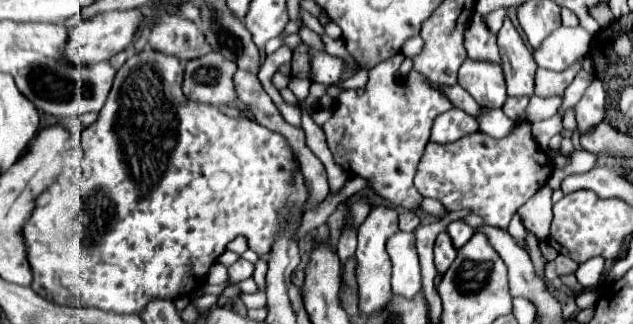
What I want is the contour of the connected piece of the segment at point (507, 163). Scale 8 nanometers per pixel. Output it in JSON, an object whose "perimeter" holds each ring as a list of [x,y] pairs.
{"perimeter":[[[519,123],[511,131],[511,135],[507,135],[501,141],[497,141],[497,139],[493,139],[493,137],[481,133],[481,131],[473,133],[473,135],[467,135],[459,141],[445,143],[445,145],[429,141],[427,149],[425,149],[425,153],[419,161],[419,169],[417,169],[417,175],[415,175],[415,187],[423,197],[433,197],[433,199],[441,201],[447,211],[471,209],[475,215],[483,217],[483,221],[487,225],[507,229],[513,213],[547,183],[547,177],[551,175],[551,169],[553,169],[553,163],[541,151],[537,141],[533,139],[529,123]]]}

